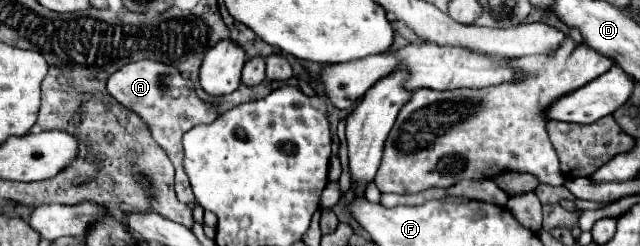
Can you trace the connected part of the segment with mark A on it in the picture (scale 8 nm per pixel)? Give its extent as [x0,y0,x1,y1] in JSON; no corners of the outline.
[108,60,216,204]

